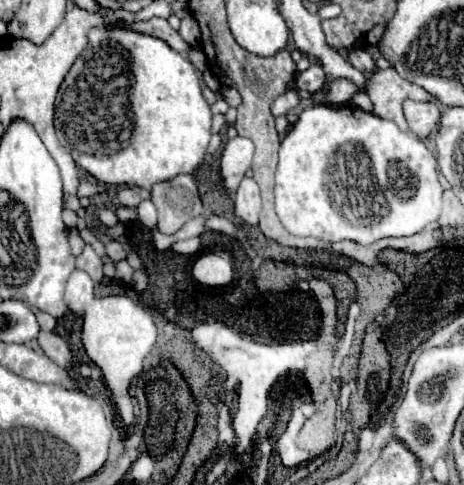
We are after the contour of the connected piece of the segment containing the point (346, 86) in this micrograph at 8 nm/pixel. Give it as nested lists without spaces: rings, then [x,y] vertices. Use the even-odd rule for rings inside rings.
[[[334,81],[332,85],[330,85],[330,91],[324,95],[324,93],[316,93],[314,95],[314,99],[316,101],[330,101],[330,103],[336,103],[336,105],[340,105],[342,101],[348,101],[354,93],[358,93],[358,89],[350,83],[350,81]]]

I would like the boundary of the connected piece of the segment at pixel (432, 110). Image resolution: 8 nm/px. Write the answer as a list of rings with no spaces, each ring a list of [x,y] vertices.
[[[406,99],[404,101],[404,115],[406,115],[410,131],[414,131],[418,137],[428,137],[430,131],[440,121],[440,111],[434,101],[418,103],[418,101]]]

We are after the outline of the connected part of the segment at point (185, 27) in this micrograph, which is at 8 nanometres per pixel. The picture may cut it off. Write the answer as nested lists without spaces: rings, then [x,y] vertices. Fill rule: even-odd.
[[[188,15],[188,17],[182,19],[180,35],[182,35],[192,47],[200,45],[200,27],[198,27],[198,21],[196,21],[192,15]]]

